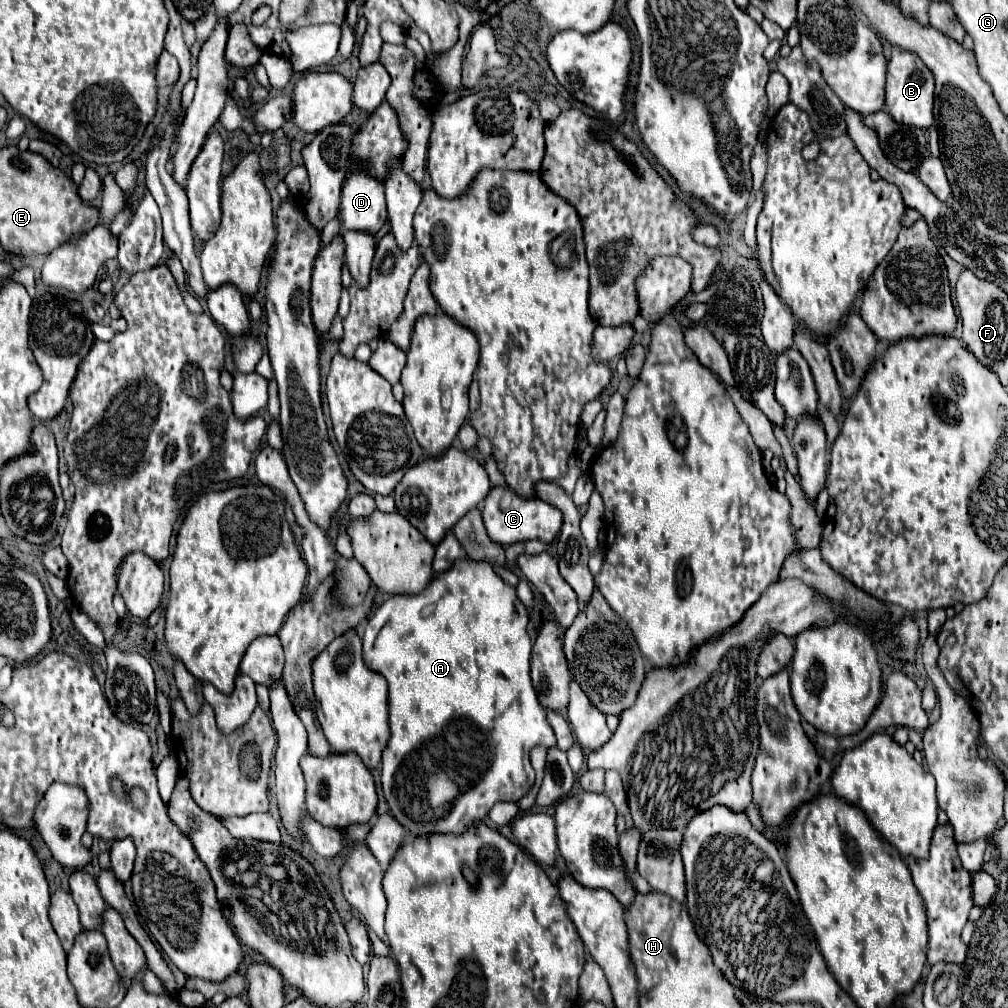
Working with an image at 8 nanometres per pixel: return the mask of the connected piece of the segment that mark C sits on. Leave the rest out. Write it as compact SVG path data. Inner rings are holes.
M491 488L483 502L483 520L485 528L489 532L489 538L493 538L497 544L515 544L515 542L527 542L527 540L541 540L541 542L553 542L553 538L559 534L561 528L561 512L557 508L545 504L539 498L521 498L511 488Z

